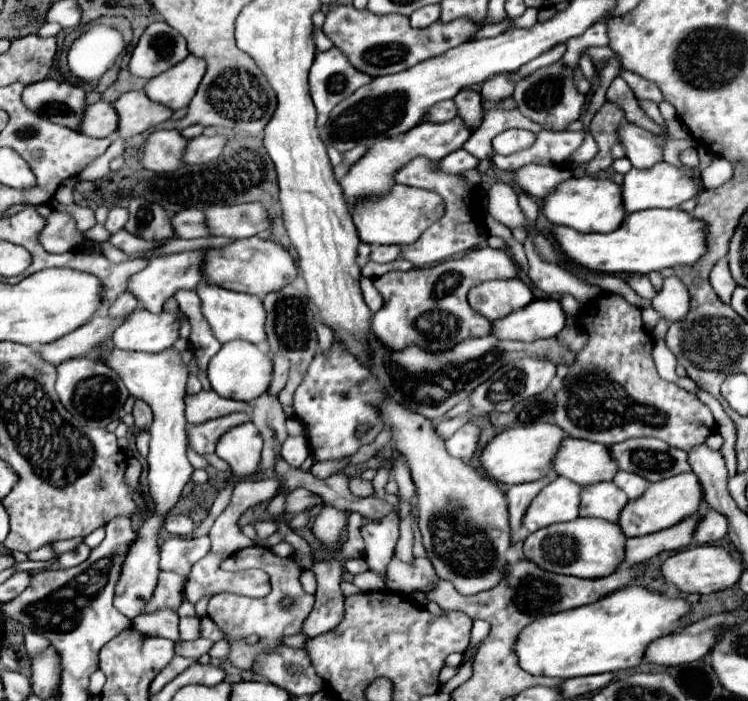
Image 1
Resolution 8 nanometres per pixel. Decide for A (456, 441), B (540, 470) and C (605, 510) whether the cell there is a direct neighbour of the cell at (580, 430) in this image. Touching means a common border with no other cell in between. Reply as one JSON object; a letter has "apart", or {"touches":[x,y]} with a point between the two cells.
{"A":"apart","B":{"touches":[562,429]},"C":"apart"}

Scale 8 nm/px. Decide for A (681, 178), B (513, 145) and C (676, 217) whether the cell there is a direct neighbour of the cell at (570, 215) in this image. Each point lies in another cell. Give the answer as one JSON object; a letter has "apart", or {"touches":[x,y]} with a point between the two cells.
{"A":{"touches":[622,198]},"B":"apart","C":{"touches":[590,231]}}

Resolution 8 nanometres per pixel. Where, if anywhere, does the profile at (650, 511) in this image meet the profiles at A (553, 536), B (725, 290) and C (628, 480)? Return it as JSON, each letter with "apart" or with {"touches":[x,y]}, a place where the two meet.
{"A":{"touches":[621,529]},"B":"apart","C":{"touches":[643,493]}}

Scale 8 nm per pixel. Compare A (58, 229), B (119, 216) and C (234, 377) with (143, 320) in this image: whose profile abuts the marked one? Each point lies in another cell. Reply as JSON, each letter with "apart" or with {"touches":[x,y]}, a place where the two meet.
{"A":"apart","B":"apart","C":"apart"}

